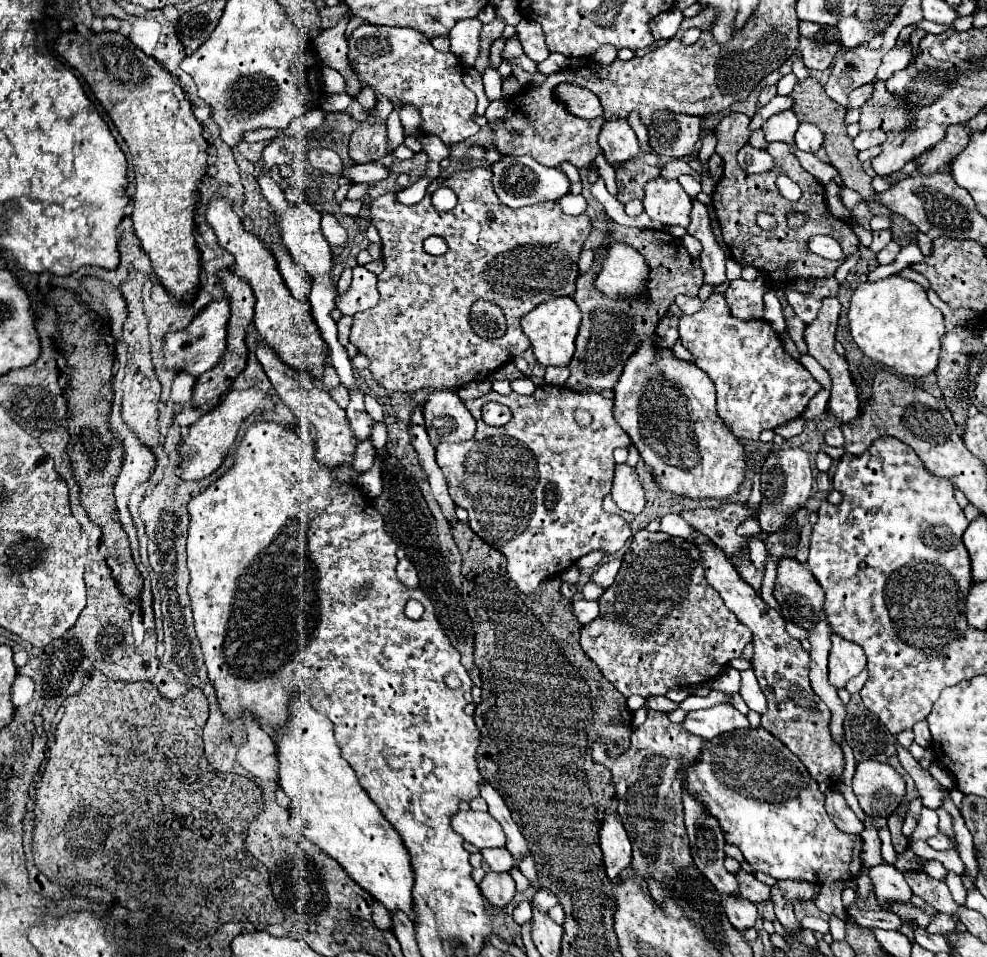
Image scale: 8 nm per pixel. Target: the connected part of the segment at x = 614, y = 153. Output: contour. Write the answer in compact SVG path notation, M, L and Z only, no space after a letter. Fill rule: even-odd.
M608 119L606 125L602 125L598 143L604 149L604 155L612 167L634 159L640 153L638 137L626 119Z

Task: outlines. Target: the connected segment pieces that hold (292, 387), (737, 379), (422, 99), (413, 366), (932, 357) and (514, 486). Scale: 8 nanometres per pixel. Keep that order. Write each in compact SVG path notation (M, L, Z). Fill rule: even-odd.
M272 351L258 353L258 361L264 367L264 373L268 375L272 387L276 389L280 401L290 411L294 411L294 417L298 421L306 421L314 429L314 433L316 433L314 443L318 447L318 457L314 457L314 459L320 465L326 465L326 467L340 467L346 461L352 463L356 441L354 441L352 429L350 429L350 425L346 421L346 411L342 407L338 407L326 391L320 391L314 385L314 379L312 379L310 373L298 371L298 369L286 365L286 363L282 363L282 359L276 353L272 353Z
M712 293L704 307L694 315L682 315L680 317L680 339L684 347L692 353L694 363L708 373L712 383L716 385L716 409L718 415L724 419L726 425L730 425L732 433L740 439L758 439L760 431L764 429L776 429L796 417L802 415L808 401L822 389L822 385L810 375L810 371L796 359L790 357L790 353L784 349L784 343L780 335L772 329L768 321L744 321L734 319L730 315L730 309L726 307L726 295L724 293Z
M360 25L352 31L348 39L348 63L350 69L356 73L362 87L374 89L374 93L380 97L396 99L398 105L414 105L420 111L422 117L422 133L438 135L446 145L460 143L480 131L478 123L474 121L476 115L476 95L470 93L470 89L464 89L462 81L462 63L454 53L442 53L436 51L422 33L406 27L384 27L384 25Z
M472 167L472 169L462 169L462 171L456 171L452 177L438 177L434 179L428 189L426 189L426 197L416 203L416 205L404 205L400 201L396 201L396 193L390 191L390 193L384 193L380 195L372 205L370 205L370 217L372 217L372 225L378 229L380 233L380 241L382 241L382 261L386 265L386 269L378 275L378 291L380 291L380 301L378 305L374 305L372 309L364 311L364 313L358 313L354 315L354 325L352 325L352 333L350 333L350 343L358 349L358 353L366 355L370 359L370 371L372 375L376 377L376 381L390 389L390 391L418 391L422 387L426 389L440 389L440 391L446 391L446 389L458 389L470 381L478 381L478 379L488 379L494 375L496 369L500 369L502 365L510 363L512 357L516 355L522 355L528 347L530 347L530 341L526 339L524 331L522 331L522 315L526 315L530 309L538 307L540 303L548 301L548 299L556 299L556 297L562 297L562 295L574 295L574 287L576 287L576 277L578 277L578 257L580 257L580 251L582 251L582 245L592 229L590 225L590 219L582 213L582 215L566 215L560 205L556 201L546 201L546 203L540 203L540 205L532 205L532 207L522 207L522 209L512 209L512 207L506 207L498 195L494 193L492 185L490 185L490 177L492 177L492 171L486 169L486 167ZM438 187L450 187L456 195L458 195L458 205L452 209L452 211L436 211L430 197L432 193L438 189ZM488 213L494 213L494 217L490 219ZM430 235L440 235L448 241L448 251L440 257L434 257L434 255L428 255L422 247L424 239L430 237ZM476 301L492 301L494 305L498 305L506 317L506 323L508 323L508 329L502 337L496 337L496 339L484 339L480 335L474 333L472 329L472 319L470 319L470 309Z
M898 275L876 283L860 283L850 299L848 321L854 343L872 361L878 361L906 377L934 373L938 365L940 337L946 333L946 327L944 315L928 301L922 285Z
M540 385L536 387L536 391L532 395L518 395L518 393L510 393L510 395L500 395L500 393L486 393L478 399L470 399L470 403L466 403L468 411L474 415L474 419L478 421L478 429L476 429L476 435L470 439L470 441L462 441L462 443L440 443L436 447L436 461L440 465L440 469L444 471L444 477L448 481L448 489L450 489L450 497L454 499L454 503L458 507L464 507L468 511L468 523L470 527L476 531L476 535L480 535L490 547L498 549L506 559L508 559L508 577L518 585L518 589L522 593L534 593L538 589L538 585L548 579L548 577L556 577L560 575L562 571L566 571L570 565L574 565L580 557L584 557L586 553L594 551L594 549L604 549L606 555L612 555L616 551L620 551L626 541L630 539L630 525L620 517L620 515L610 515L602 509L602 499L606 493L610 493L610 487L612 487L612 479L614 479L614 449L616 447L628 447L630 445L630 437L626 435L626 431L614 421L612 417L612 399L606 399L598 393L578 393L578 391L572 391L568 387L556 387L556 385ZM486 401L498 401L502 405L508 405L512 409L512 421L506 423L504 427L490 427L482 421L480 417L480 409ZM576 409L584 409L592 415L592 423L590 425L578 425L574 413Z

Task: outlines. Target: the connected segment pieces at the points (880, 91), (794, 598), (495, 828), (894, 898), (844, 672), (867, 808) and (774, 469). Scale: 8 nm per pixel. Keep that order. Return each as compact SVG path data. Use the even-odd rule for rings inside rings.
M882 81L874 83L874 91L860 111L858 123L864 131L906 131L916 125L906 97L890 93Z
M778 559L774 597L782 605L782 615L806 631L810 631L822 615L824 591L798 559Z
M472 809L458 811L452 817L452 827L456 833L460 833L468 843L476 845L478 849L506 845L506 835L500 823L490 813L476 813Z
M880 863L872 869L862 869L862 873L868 873L874 881L874 895L878 899L878 905L884 911L890 911L894 903L908 903L912 897L912 889L904 879L904 871L898 871L894 865Z
M832 635L832 649L830 649L830 663L828 663L830 683L836 689L844 689L846 683L852 677L856 677L862 669L866 669L866 655L862 647L838 635Z
M880 761L858 763L852 787L862 811L874 817L890 817L906 795L902 775L892 765Z
M782 449L772 453L764 465L762 465L762 503L758 509L758 521L762 531L773 533L782 529L788 519L802 509L802 503L808 503L812 495L812 473L810 473L810 459L808 455L800 449ZM764 515L763 522L760 516Z

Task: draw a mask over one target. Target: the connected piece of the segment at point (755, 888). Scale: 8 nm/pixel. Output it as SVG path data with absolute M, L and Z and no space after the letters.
M738 871L736 873L738 879L738 887L740 887L740 895L752 903L762 903L770 899L770 887L760 883L754 875L746 873L746 871Z

